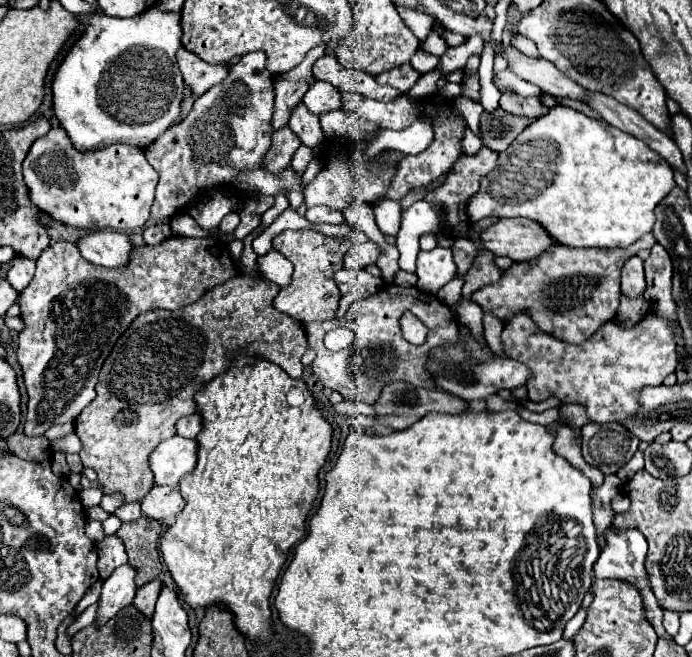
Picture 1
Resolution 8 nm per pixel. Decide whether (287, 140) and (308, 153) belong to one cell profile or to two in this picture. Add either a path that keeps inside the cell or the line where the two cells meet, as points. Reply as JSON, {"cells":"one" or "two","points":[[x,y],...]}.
{"cells":"two","points":[[290,167],[292,156],[294,156],[296,150],[298,150],[298,148],[300,148],[300,146],[303,145]]}

